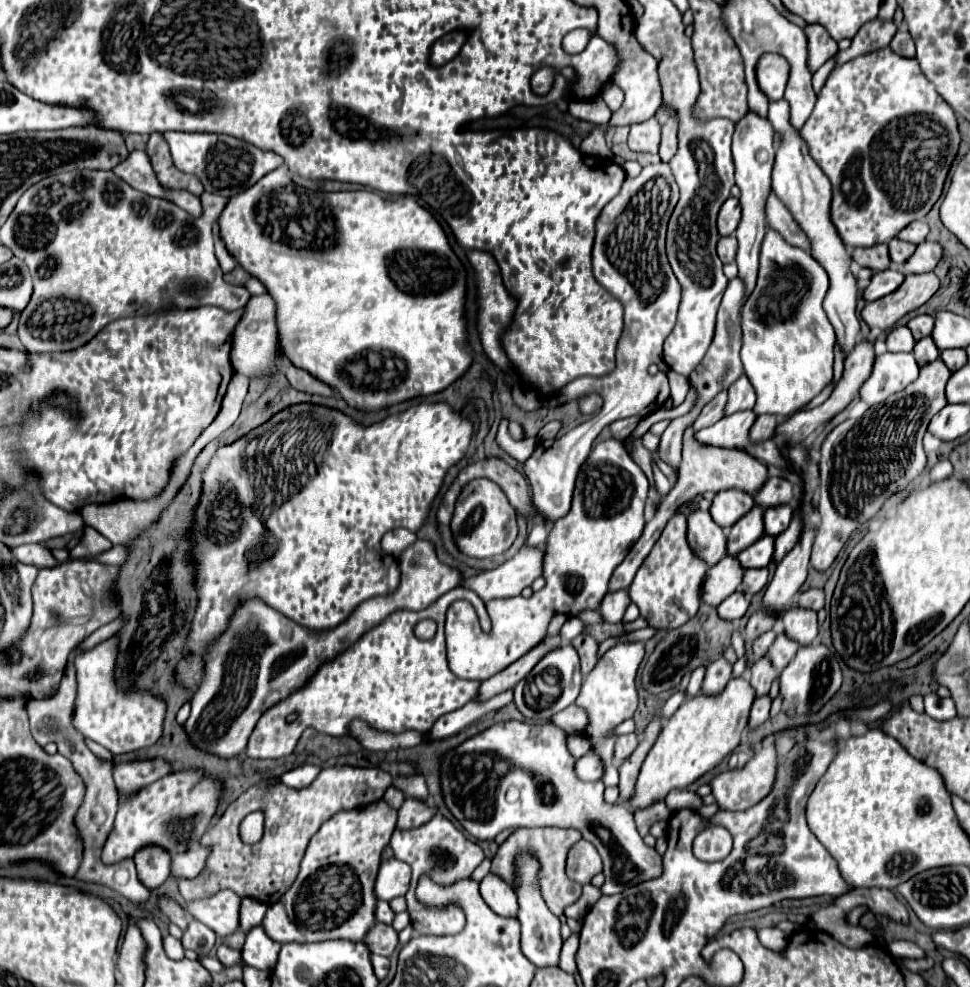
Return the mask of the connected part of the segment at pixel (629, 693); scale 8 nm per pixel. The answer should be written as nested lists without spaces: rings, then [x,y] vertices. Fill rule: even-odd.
[[[631,642],[631,644],[617,644],[611,650],[607,650],[597,666],[593,668],[593,672],[585,678],[579,698],[575,700],[575,706],[583,708],[587,712],[589,724],[583,730],[583,736],[587,738],[587,742],[591,744],[591,750],[601,758],[603,766],[605,766],[605,774],[601,778],[601,782],[605,786],[617,786],[619,784],[619,772],[613,766],[613,748],[617,742],[617,734],[613,734],[613,730],[627,718],[633,716],[633,712],[637,710],[637,702],[639,702],[639,694],[637,694],[637,670],[639,664],[643,660],[643,644],[641,642]]]

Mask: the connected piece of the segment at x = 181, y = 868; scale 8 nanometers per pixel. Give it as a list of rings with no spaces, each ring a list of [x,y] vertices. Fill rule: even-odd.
[[[205,848],[175,855],[173,864],[171,864],[171,874],[177,878],[195,876],[199,870],[203,870],[206,860],[207,850]]]

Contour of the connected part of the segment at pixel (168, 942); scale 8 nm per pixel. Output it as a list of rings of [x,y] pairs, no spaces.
[[[167,936],[167,938],[163,940],[163,946],[165,946],[165,952],[167,952],[173,960],[185,958],[185,950],[183,950],[183,946],[181,946],[181,940],[177,940],[177,938],[173,938],[173,936]]]

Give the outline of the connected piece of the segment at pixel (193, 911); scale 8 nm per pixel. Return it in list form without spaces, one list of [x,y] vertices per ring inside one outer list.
[[[221,890],[211,898],[191,902],[189,914],[215,930],[217,936],[229,938],[239,928],[239,906],[241,898],[235,892]]]

